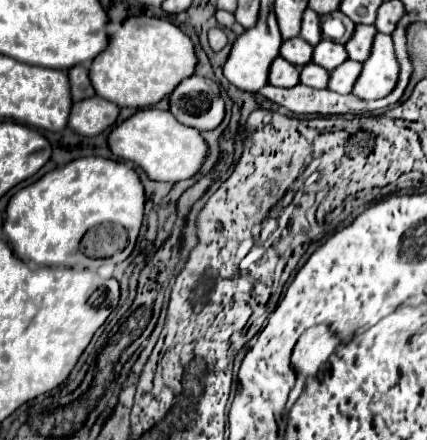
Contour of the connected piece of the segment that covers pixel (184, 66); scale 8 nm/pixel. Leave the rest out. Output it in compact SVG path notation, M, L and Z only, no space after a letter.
M130 16L122 22L122 28L116 30L114 34L108 36L108 46L94 58L90 64L90 82L94 92L104 98L114 102L116 106L128 106L128 108L148 108L166 98L174 86L182 78L188 78L194 74L196 66L196 54L194 54L194 44L192 40L172 22L162 20L162 18L150 18L150 16Z

